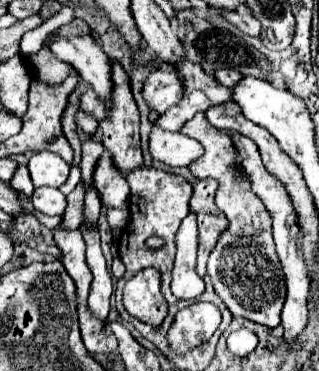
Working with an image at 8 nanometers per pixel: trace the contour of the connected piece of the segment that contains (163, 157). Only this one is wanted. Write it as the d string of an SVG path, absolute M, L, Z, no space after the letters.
M159 128L151 130L149 150L153 160L167 166L189 166L191 160L197 160L203 154L203 146L197 140L191 140L181 132L167 132Z

